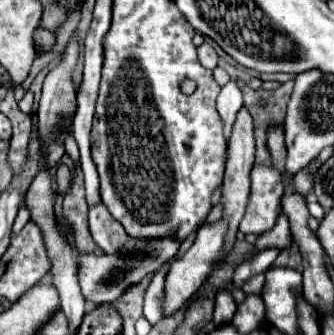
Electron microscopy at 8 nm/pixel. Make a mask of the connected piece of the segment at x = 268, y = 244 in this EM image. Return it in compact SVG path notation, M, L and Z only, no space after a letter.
M281 213L277 217L277 223L273 229L269 229L267 233L261 233L255 241L255 253L263 251L263 249L271 249L271 247L279 247L279 249L287 249L291 247L291 231L289 231L289 221L287 217Z

